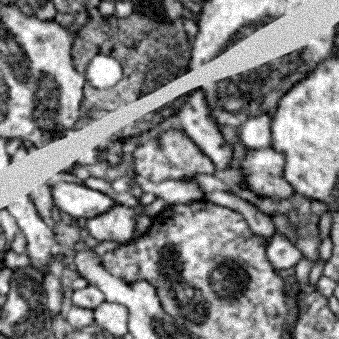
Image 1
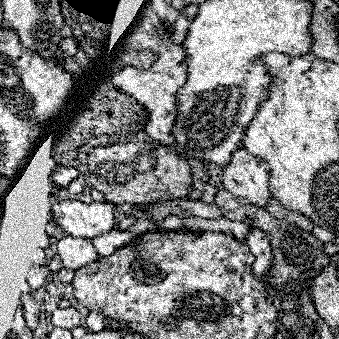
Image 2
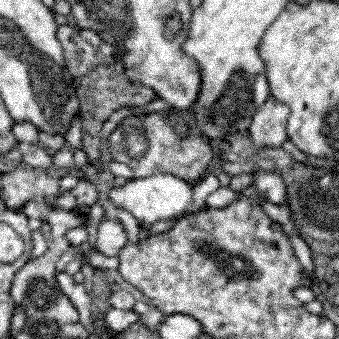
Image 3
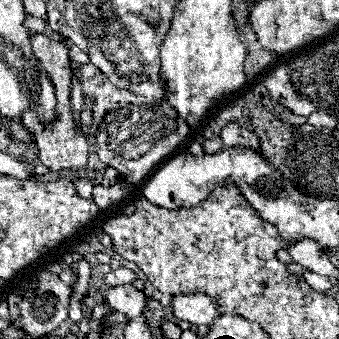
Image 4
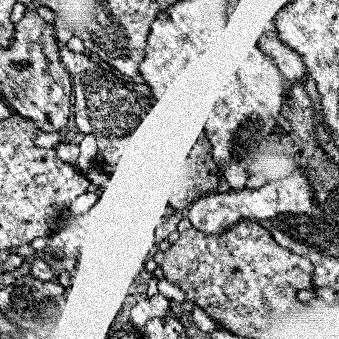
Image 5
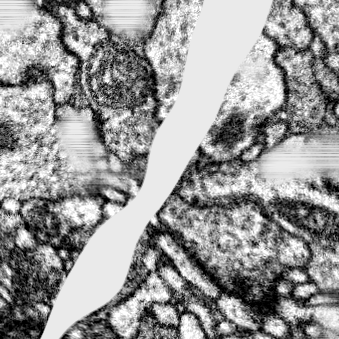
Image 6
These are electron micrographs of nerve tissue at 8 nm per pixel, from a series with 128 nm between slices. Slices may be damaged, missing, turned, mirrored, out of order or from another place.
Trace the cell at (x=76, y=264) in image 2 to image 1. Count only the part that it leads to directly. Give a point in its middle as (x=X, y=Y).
(x=118, y=224)

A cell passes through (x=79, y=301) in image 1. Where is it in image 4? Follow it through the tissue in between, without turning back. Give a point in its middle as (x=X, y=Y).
(x=123, y=276)

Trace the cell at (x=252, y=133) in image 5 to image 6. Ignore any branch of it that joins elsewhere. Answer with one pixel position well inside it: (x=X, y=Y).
(x=236, y=90)

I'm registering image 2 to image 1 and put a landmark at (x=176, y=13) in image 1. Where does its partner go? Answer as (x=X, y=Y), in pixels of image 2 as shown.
(x=166, y=53)

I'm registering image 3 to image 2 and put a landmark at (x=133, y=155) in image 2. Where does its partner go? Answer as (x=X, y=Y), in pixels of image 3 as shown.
(x=167, y=135)

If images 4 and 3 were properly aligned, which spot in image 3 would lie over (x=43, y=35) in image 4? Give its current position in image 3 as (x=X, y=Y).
(x=60, y=25)

